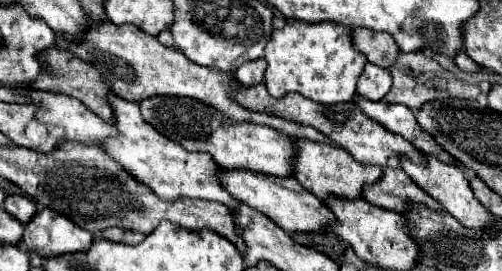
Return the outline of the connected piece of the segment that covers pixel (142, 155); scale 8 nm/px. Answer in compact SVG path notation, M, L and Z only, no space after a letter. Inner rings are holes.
M116 95L108 97L112 111L114 111L114 127L118 129L118 135L102 141L100 147L126 171L136 177L136 181L148 185L156 193L156 197L164 201L174 201L180 197L192 197L192 199L206 199L206 201L218 201L224 203L230 209L236 209L238 201L224 191L216 177L218 165L208 153L190 153L184 147L176 145L174 141L160 135L152 125L148 125L138 109L138 103L120 99Z

